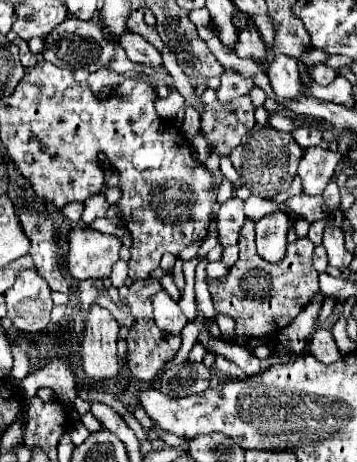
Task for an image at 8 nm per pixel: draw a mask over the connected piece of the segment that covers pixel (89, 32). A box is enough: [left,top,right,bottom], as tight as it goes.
[42,18,126,74]

